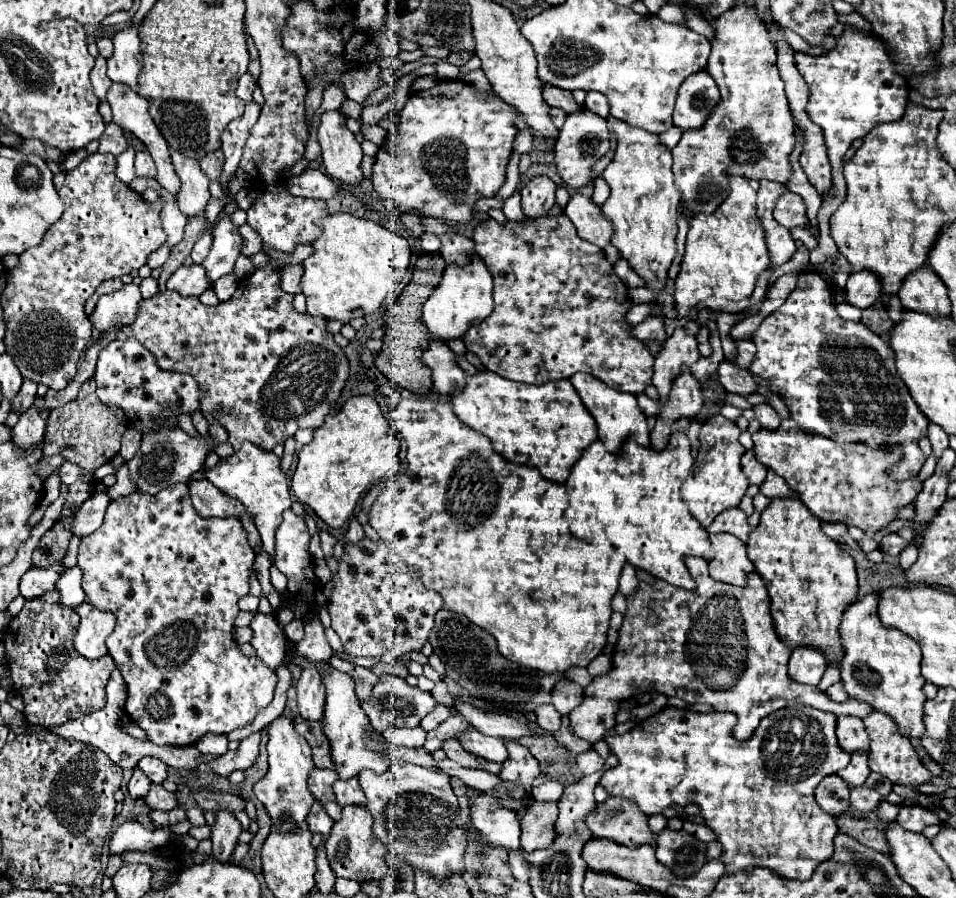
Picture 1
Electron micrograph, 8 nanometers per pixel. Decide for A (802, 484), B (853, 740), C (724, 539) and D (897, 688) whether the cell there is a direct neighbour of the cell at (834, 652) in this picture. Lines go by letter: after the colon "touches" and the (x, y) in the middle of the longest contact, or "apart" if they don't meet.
A: touches (808, 507)
B: apart
C: touches (748, 557)
D: touches (839, 633)

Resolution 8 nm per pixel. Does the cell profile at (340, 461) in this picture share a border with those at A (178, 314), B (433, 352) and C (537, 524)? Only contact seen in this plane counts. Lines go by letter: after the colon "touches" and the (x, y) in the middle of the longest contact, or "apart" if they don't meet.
A: touches (324, 420)
B: apart
C: touches (395, 476)

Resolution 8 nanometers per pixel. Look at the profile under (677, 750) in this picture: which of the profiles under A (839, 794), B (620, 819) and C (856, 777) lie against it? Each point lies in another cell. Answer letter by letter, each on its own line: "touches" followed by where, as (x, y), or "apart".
A: touches (815, 797)
B: touches (632, 801)
C: touches (847, 765)

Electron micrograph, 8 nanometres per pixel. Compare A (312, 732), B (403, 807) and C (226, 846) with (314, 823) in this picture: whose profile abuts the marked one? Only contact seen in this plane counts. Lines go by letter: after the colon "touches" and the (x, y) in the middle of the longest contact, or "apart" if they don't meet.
A: apart
B: apart
C: apart

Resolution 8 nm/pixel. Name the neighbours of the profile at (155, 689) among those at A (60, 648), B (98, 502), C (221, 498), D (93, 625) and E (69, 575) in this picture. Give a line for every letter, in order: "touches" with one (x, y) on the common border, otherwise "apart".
A: touches (113, 660)
B: touches (101, 523)
C: touches (201, 515)
D: touches (113, 616)
E: touches (81, 581)

